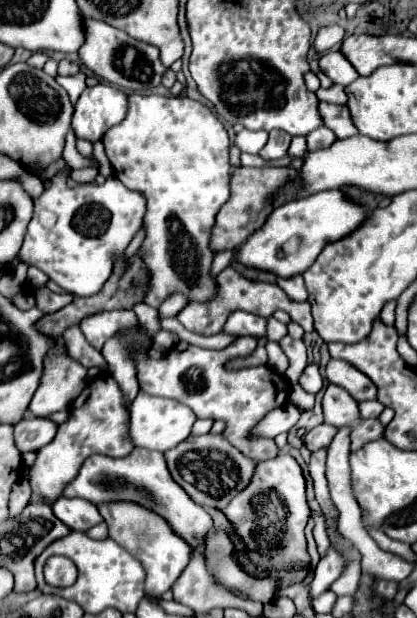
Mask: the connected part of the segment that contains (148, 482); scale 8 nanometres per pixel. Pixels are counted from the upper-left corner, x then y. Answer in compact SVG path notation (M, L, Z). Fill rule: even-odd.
M135 448L129 456L125 458L111 458L111 456L89 456L75 480L71 480L65 490L65 498L83 498L89 500L91 504L109 504L109 502L135 502L143 508L153 510L165 522L171 526L171 530L183 538L189 546L191 552L197 548L203 552L205 550L205 538L209 536L213 528L213 520L207 514L207 510L191 500L191 496L173 480L165 454L161 452L151 452L145 448Z

